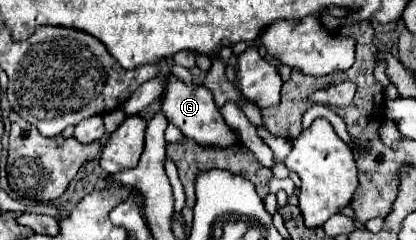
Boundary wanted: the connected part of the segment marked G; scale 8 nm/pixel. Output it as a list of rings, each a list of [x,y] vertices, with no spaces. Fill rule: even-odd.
[[[172,74],[164,100],[162,100],[162,112],[170,122],[174,122],[182,130],[184,136],[194,138],[196,142],[200,142],[204,146],[228,148],[228,146],[234,146],[240,142],[238,132],[226,124],[220,108],[214,104],[212,92],[206,86],[188,86]]]

